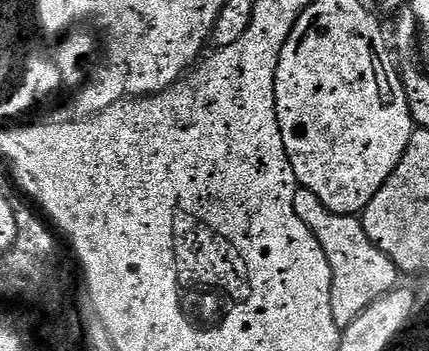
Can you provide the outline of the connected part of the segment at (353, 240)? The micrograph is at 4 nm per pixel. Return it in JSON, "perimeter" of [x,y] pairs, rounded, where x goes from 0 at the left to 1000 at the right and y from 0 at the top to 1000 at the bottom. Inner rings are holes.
{"perimeter":[[[697,538],[690,547],[690,615],[727,650],[727,672],[746,684],[755,729],[765,729],[765,764],[774,764],[774,900],[790,934],[804,934],[837,906],[848,886],[930,812],[928,755],[848,661],[841,618],[823,610],[786,610],[746,573],[737,547]]]}

